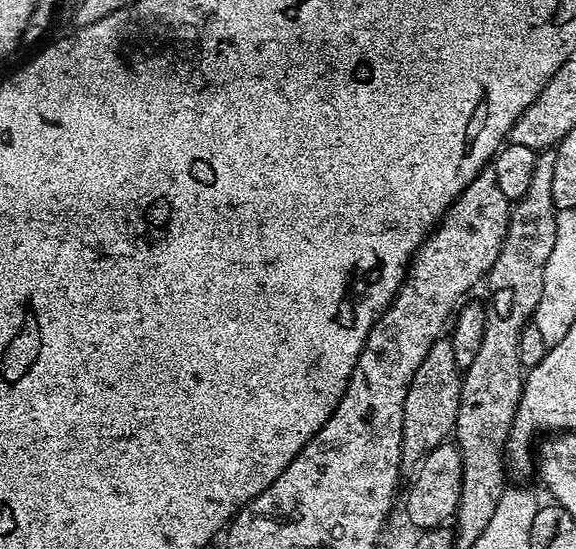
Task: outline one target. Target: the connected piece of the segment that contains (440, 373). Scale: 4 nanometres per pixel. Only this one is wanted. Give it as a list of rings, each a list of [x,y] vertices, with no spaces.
[[[442,336],[423,356],[423,364],[415,368],[411,384],[407,388],[407,400],[403,404],[403,444],[401,445],[401,468],[405,472],[416,471],[421,461],[439,444],[454,433],[461,399],[463,371],[455,364],[455,348],[450,339]]]

